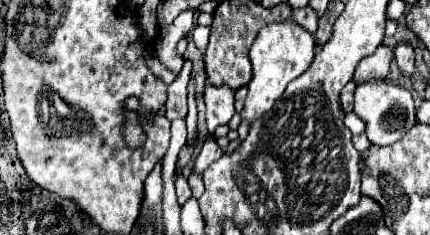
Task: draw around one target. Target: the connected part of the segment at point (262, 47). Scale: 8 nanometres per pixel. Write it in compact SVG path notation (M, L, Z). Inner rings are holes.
M288 19L284 23L264 25L250 47L250 63L252 63L254 75L252 75L252 81L248 83L248 97L240 117L252 123L254 119L270 111L272 105L282 97L286 85L294 81L298 75L302 75L310 67L312 59L314 59L314 39L306 29L296 25L296 21Z

